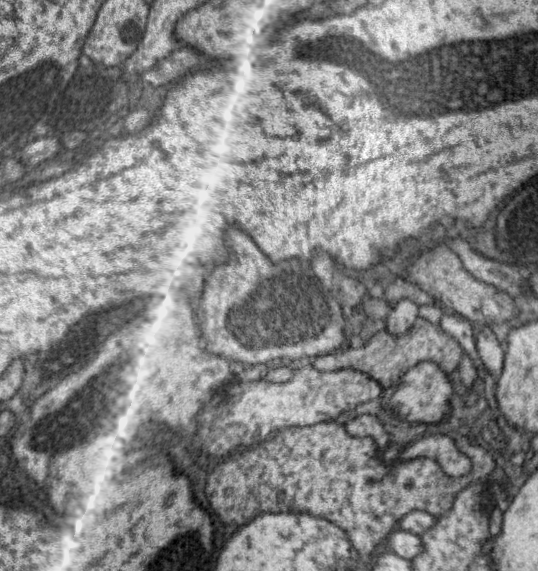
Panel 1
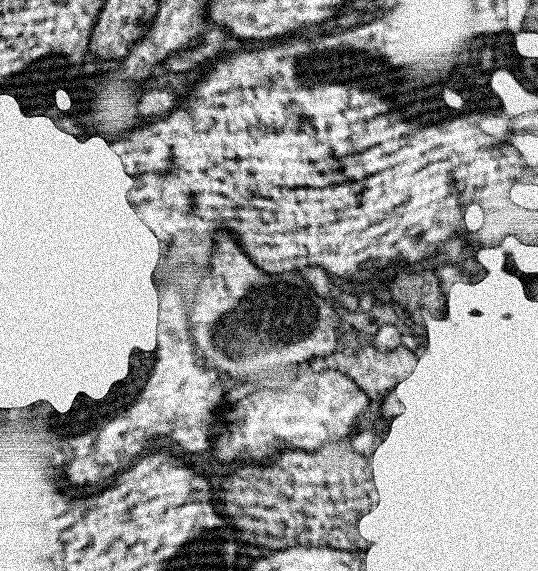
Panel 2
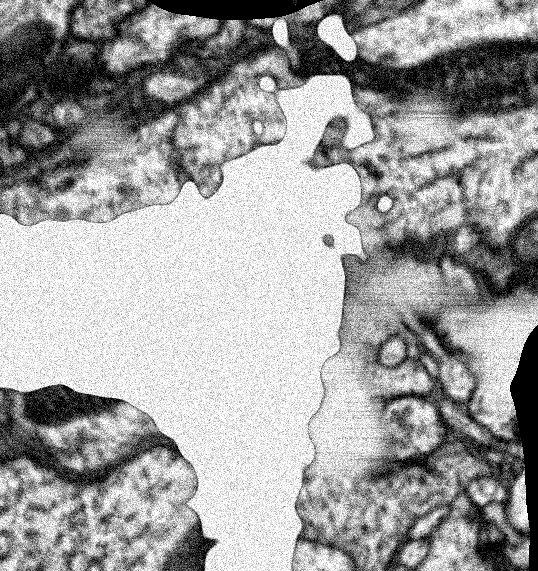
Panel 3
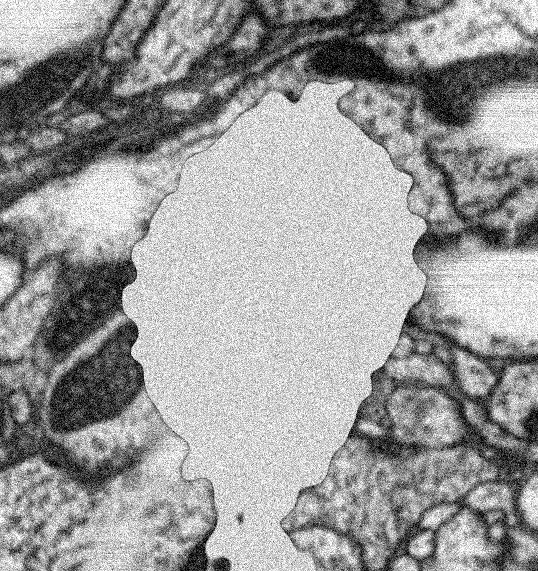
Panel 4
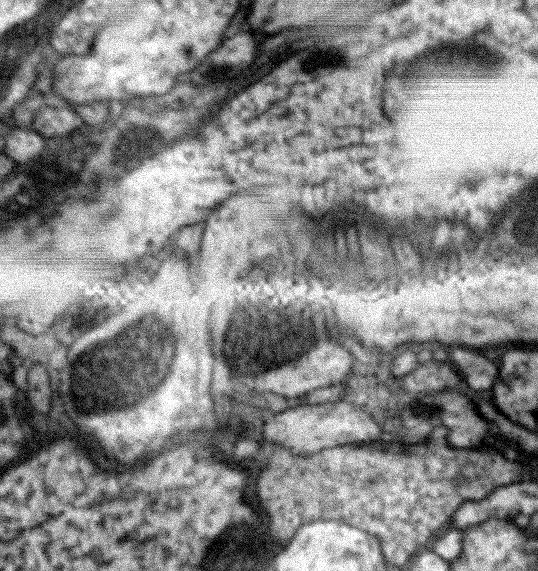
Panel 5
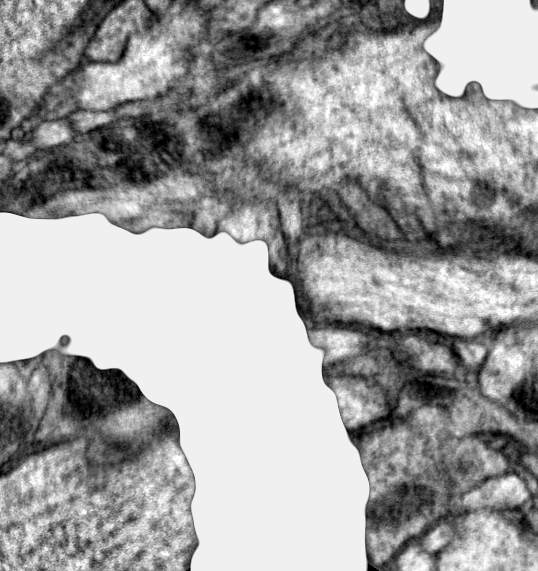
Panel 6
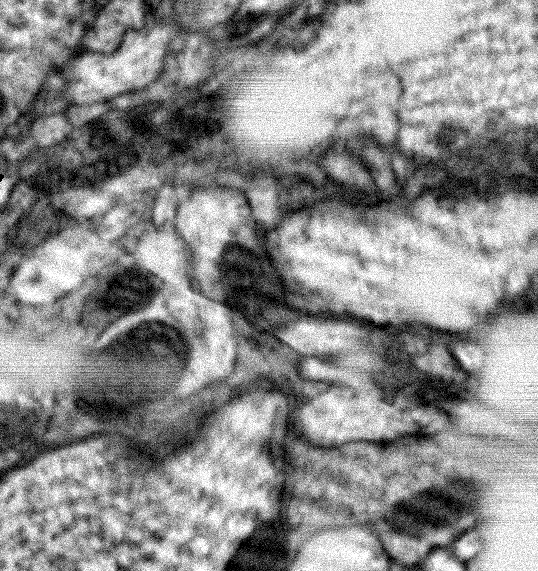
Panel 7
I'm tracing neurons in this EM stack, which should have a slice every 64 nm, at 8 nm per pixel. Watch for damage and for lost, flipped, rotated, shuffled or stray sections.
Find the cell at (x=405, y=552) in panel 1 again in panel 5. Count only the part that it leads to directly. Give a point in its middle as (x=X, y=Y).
(x=449, y=548)

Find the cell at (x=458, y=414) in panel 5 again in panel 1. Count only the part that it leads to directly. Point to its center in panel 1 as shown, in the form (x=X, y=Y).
(x=419, y=394)

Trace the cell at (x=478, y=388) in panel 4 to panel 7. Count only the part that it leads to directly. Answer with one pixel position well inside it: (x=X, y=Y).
(x=471, y=356)

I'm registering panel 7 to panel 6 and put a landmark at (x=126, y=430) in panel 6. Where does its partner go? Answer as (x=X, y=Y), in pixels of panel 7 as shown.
(x=154, y=434)

